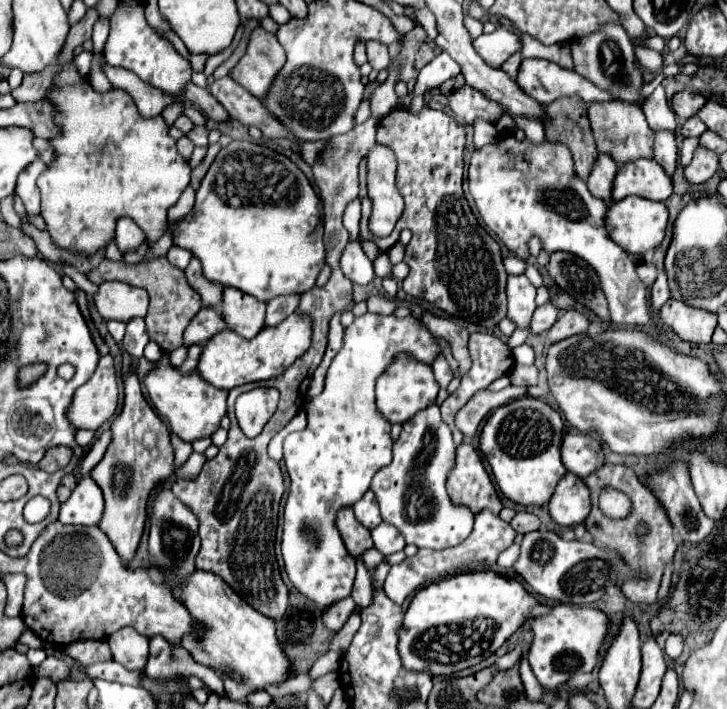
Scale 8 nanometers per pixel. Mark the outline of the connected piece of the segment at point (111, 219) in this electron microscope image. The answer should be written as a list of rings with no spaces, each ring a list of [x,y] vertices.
[[[73,61],[59,65],[45,99],[53,105],[53,121],[59,127],[59,137],[49,139],[57,155],[39,175],[37,185],[41,189],[41,217],[47,223],[53,243],[71,253],[81,253],[87,257],[95,255],[113,241],[115,223],[123,215],[131,217],[139,227],[145,227],[149,239],[157,241],[161,237],[161,227],[167,223],[167,209],[179,201],[191,175],[191,167],[179,155],[175,139],[169,137],[169,127],[163,117],[143,117],[137,111],[131,95],[117,87],[111,87],[107,93],[95,91],[87,77],[79,75]]]

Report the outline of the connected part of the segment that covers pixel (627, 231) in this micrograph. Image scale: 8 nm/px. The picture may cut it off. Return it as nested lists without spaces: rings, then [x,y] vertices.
[[[629,195],[621,201],[613,201],[607,207],[605,229],[607,229],[607,235],[617,245],[621,245],[627,253],[645,253],[649,249],[655,249],[663,241],[665,229],[667,229],[667,217],[669,217],[669,213],[663,203]]]

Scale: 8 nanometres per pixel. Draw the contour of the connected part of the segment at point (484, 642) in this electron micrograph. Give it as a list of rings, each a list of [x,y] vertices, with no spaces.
[[[471,571],[465,575],[441,579],[441,583],[431,583],[413,595],[397,631],[397,651],[403,667],[411,671],[425,671],[429,675],[451,675],[473,667],[491,657],[523,625],[523,621],[531,615],[533,605],[537,605],[537,599],[527,593],[527,589],[517,579],[499,575],[495,571]]]

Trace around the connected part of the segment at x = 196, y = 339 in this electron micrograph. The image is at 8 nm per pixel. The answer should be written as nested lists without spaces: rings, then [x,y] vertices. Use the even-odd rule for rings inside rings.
[[[203,307],[187,325],[183,333],[183,347],[201,345],[223,329],[225,329],[225,321],[221,319],[221,313],[213,307]]]

